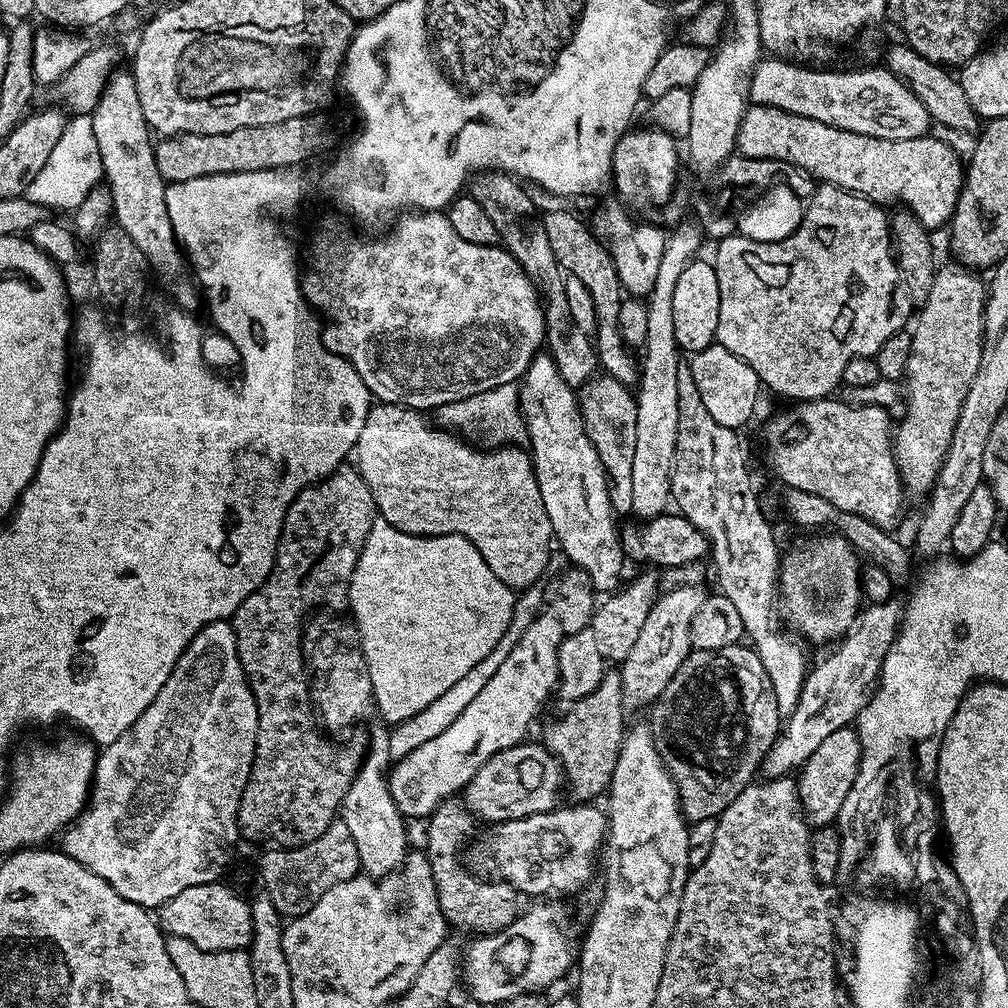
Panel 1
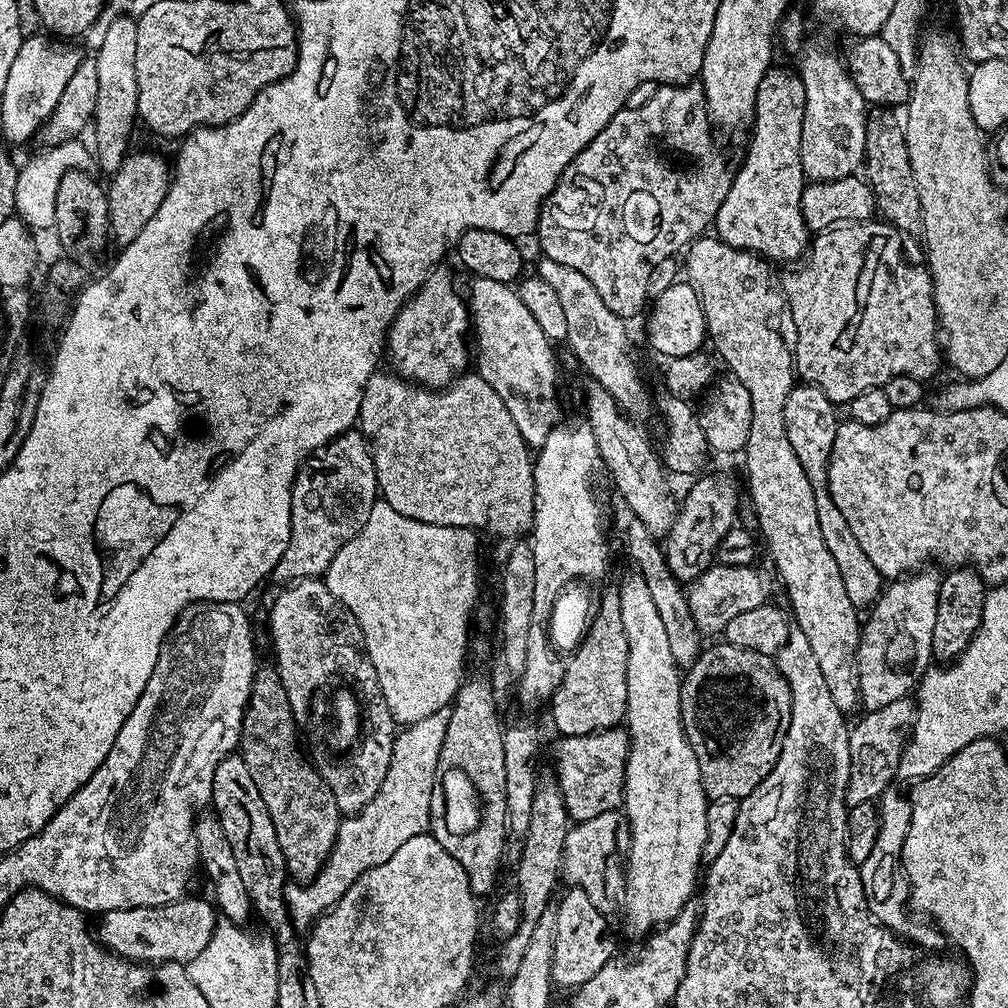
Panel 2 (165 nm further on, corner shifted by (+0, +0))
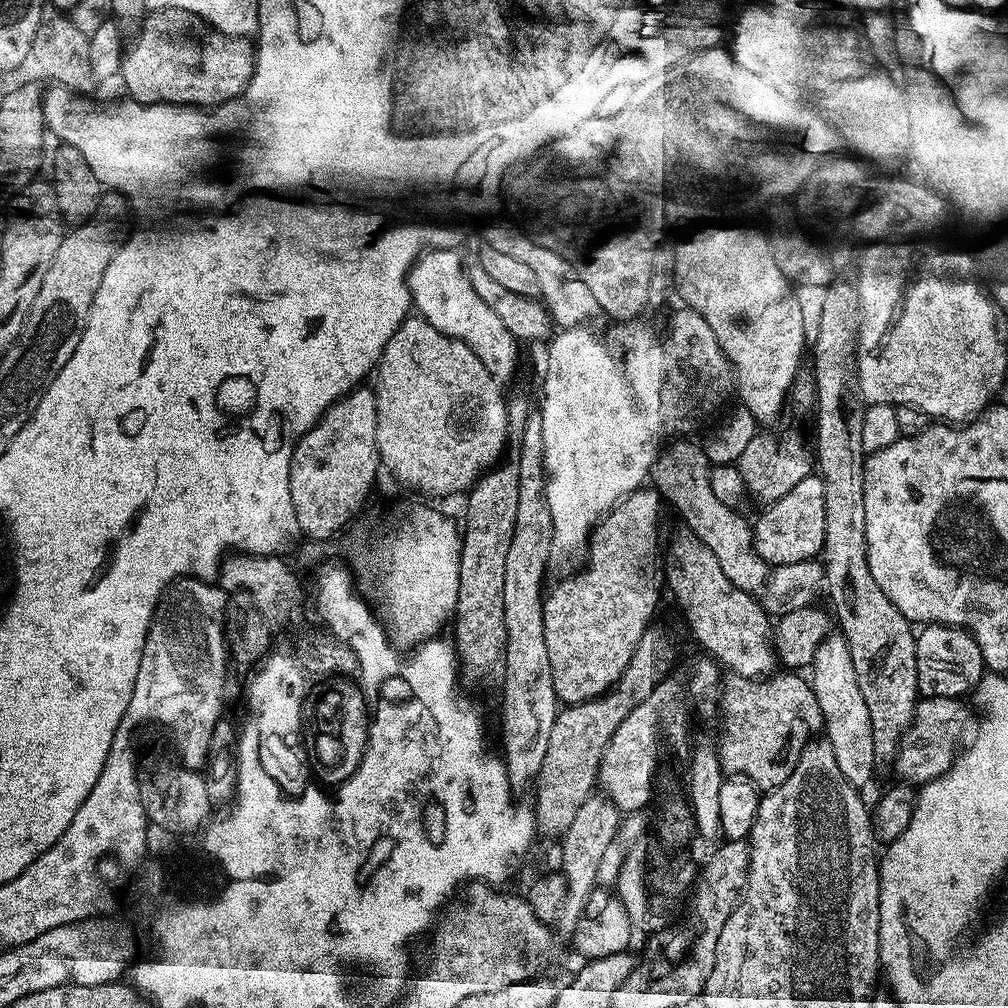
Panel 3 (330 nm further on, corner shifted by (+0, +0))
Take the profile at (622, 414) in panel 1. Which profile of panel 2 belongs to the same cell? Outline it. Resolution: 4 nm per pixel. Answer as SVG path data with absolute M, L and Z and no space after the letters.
M622 502L617 503L616 528L620 532L624 532L624 540L628 543L628 552L632 555L633 562L636 563L633 565L646 578L646 586L650 589L650 598L654 598L654 607L658 610L658 615L662 618L662 623L666 628L667 639L670 641L670 654L674 656L676 667L681 670L691 668L696 657L702 651L702 637L690 614L685 585L672 577L672 571L669 570L664 557L663 547L648 535L646 526L642 526L638 514L634 514L634 510L630 510L630 506L626 506Z

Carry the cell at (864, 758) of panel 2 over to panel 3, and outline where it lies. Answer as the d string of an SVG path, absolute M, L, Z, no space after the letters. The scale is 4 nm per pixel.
M925 696L916 705L912 724L900 740L894 767L901 781L913 786L929 784L952 769L961 751L960 739L968 728L968 708L960 698L947 700L937 696Z

